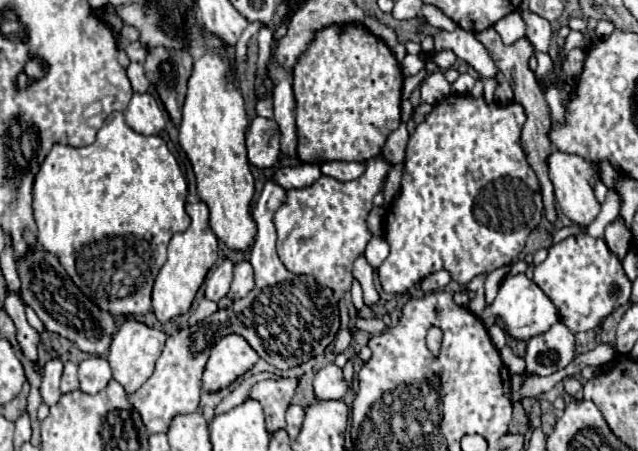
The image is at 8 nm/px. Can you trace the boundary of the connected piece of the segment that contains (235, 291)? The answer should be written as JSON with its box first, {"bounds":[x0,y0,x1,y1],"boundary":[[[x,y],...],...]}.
{"bounds":[229,260,255,300],"boundary":[[[241,260],[235,264],[235,278],[229,290],[229,296],[233,300],[243,298],[247,292],[251,292],[255,286],[255,276],[253,276],[253,266],[247,260]]]}

